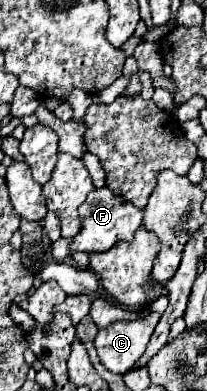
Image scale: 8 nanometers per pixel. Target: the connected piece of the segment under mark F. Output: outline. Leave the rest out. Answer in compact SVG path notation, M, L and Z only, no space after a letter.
M100 187L88 193L88 199L78 207L82 229L70 243L70 253L74 251L108 251L118 241L130 241L134 237L134 231L142 225L142 209L132 207L128 201L116 197L110 189Z

